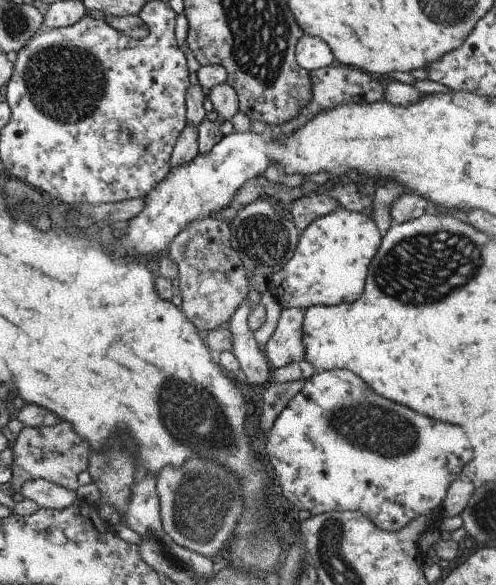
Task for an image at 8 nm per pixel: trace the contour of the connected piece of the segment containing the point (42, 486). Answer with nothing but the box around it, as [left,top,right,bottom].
[20,479,78,509]

